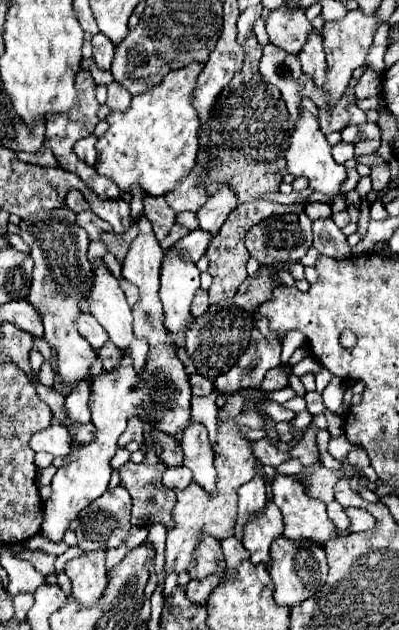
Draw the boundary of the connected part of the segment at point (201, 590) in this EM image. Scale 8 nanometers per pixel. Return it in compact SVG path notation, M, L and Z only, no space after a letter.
M225 563L219 565L219 571L211 577L207 577L207 581L189 581L189 585L185 587L185 593L187 593L187 599L193 603L193 605L205 605L207 603L207 597L209 593L219 585L219 577L225 569Z

